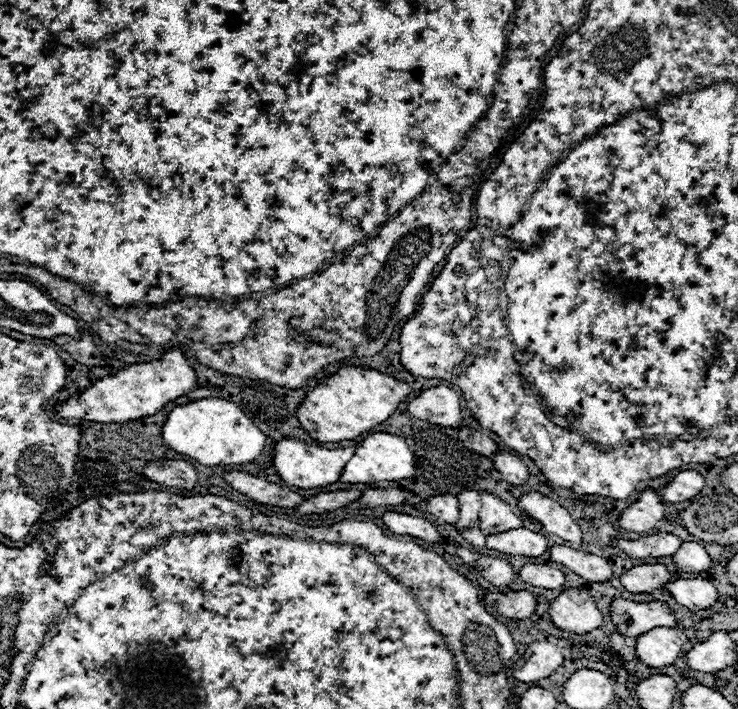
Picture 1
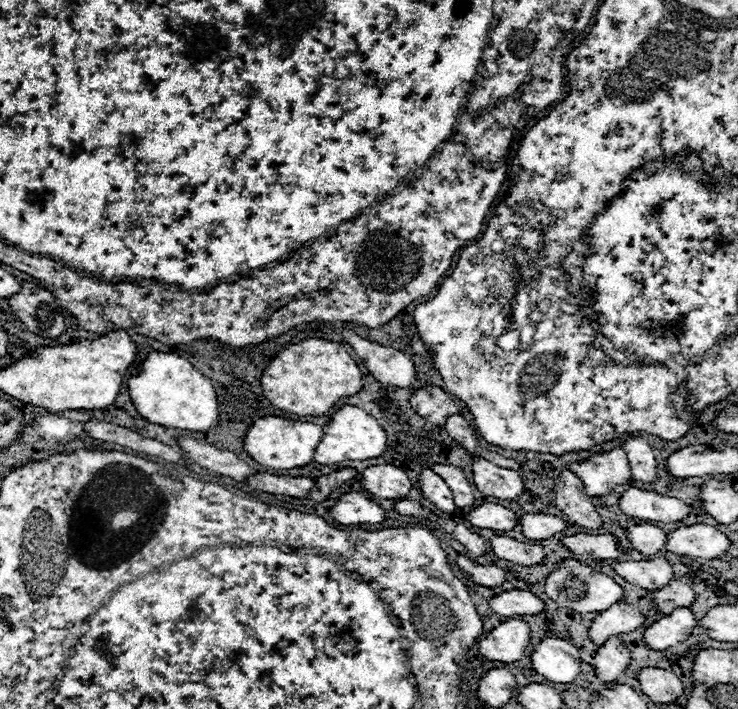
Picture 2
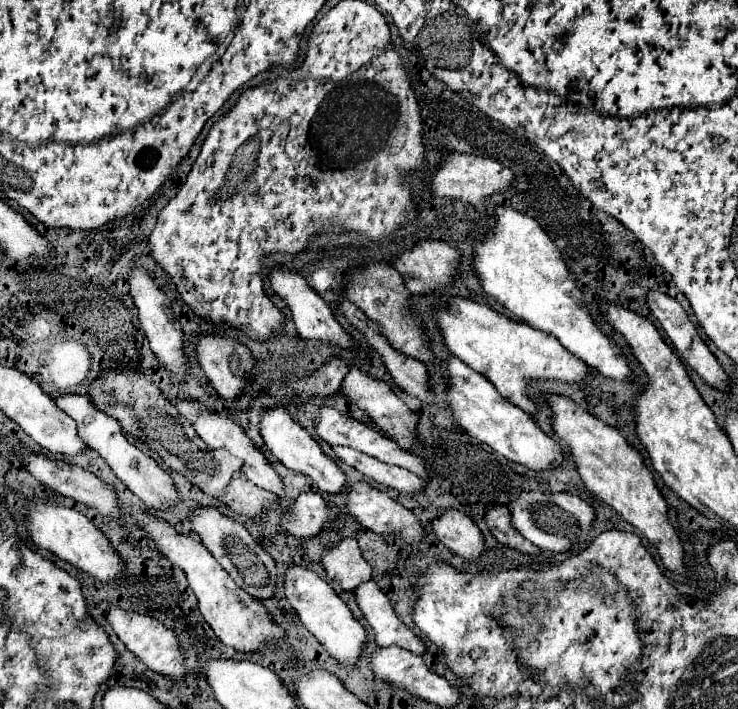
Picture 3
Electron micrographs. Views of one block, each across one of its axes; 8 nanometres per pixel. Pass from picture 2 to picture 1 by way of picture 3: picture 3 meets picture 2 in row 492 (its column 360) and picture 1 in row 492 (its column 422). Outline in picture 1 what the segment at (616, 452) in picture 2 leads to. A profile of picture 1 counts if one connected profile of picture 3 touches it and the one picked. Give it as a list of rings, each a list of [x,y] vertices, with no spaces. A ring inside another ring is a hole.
[[[644,490],[640,498],[620,516],[620,526],[628,532],[646,532],[656,528],[664,518],[664,504],[652,490]]]

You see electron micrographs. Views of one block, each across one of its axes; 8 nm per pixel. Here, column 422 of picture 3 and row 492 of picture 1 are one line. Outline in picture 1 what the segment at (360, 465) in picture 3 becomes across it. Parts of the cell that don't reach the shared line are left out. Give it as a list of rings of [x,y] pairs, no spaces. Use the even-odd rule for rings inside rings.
[[[480,492],[482,510],[480,510],[480,530],[484,536],[496,532],[508,532],[512,528],[522,528],[522,520],[510,510],[506,502],[496,498],[494,494]]]

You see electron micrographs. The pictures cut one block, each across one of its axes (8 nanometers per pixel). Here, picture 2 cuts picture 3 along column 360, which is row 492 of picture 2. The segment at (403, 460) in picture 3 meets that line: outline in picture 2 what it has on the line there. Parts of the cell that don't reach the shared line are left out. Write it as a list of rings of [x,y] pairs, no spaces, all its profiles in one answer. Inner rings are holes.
[[[430,468],[420,474],[418,488],[422,490],[424,498],[428,498],[428,500],[430,500],[434,506],[438,506],[442,512],[454,514],[454,512],[458,510],[456,504],[454,504],[454,498],[452,498],[452,490],[448,488],[448,484],[446,484],[438,474],[434,474]]]

